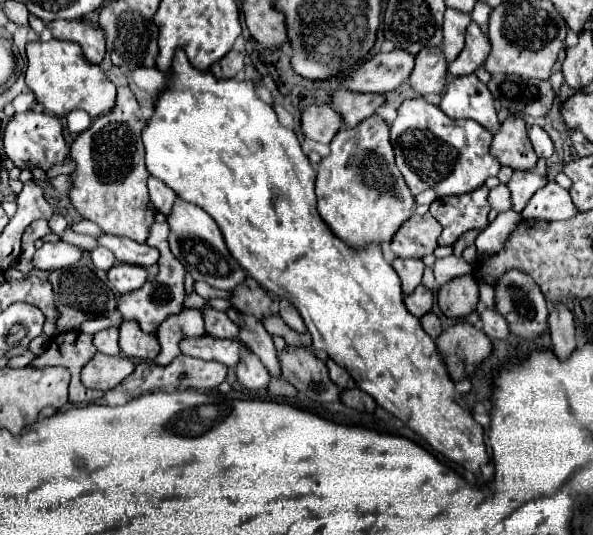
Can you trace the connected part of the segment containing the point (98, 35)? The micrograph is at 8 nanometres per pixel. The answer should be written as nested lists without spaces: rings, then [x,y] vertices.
[[[57,19],[47,23],[49,31],[53,33],[55,39],[65,39],[65,41],[75,41],[83,47],[85,57],[93,63],[99,65],[107,53],[105,49],[105,37],[103,31],[95,26],[91,21],[65,21]]]

